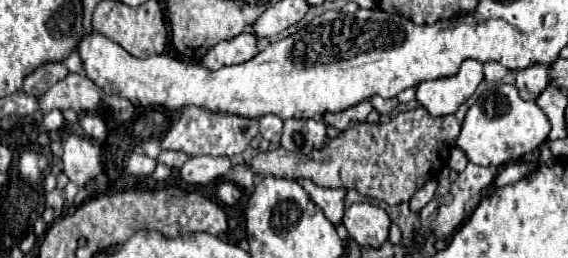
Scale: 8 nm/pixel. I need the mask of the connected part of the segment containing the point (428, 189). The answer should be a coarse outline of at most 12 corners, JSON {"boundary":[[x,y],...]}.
{"boundary":[[427,181],[411,199],[411,211],[421,211],[437,191]]}

